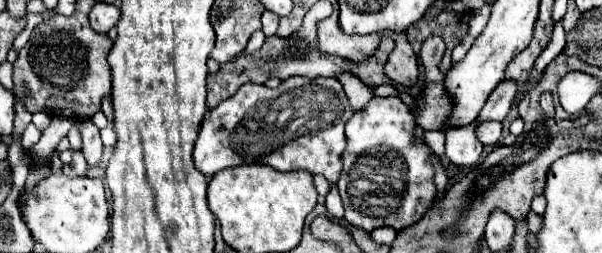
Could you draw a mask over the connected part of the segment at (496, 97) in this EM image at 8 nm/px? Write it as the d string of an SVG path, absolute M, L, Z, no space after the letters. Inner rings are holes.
M508 80L508 82L502 82L492 94L490 94L490 100L488 104L482 108L482 114L478 120L504 120L508 110L510 110L510 104L514 100L518 92L518 86L516 86L516 80Z

